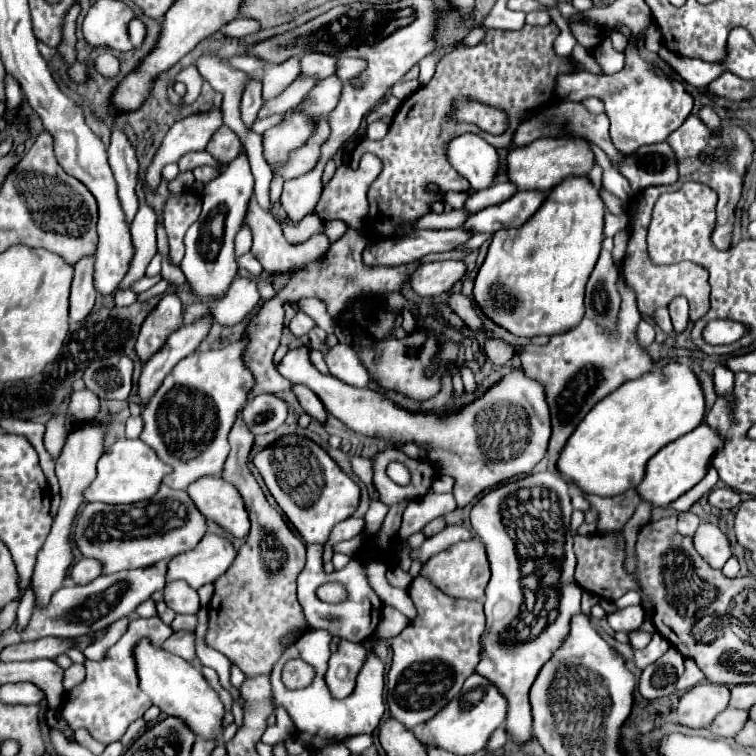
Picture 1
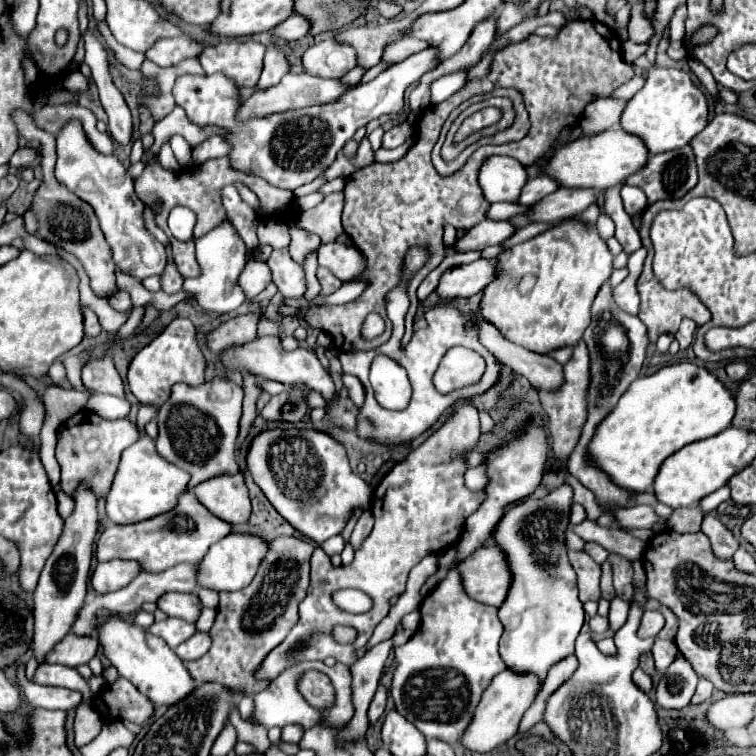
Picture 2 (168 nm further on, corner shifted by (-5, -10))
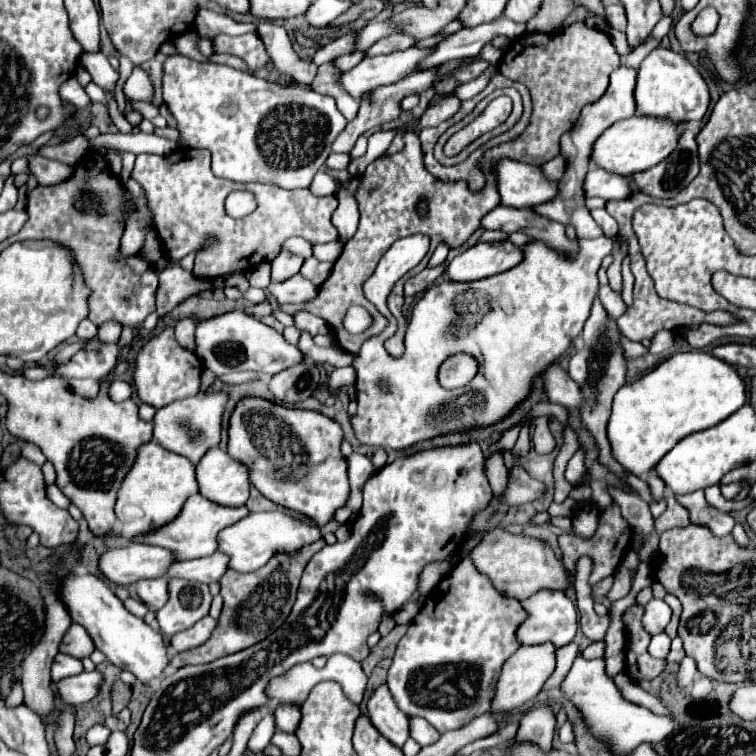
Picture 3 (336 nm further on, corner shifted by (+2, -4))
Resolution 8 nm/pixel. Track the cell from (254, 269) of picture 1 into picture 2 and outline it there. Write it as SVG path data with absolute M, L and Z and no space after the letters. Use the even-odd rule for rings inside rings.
M249 258L247 264L249 264L249 268L247 270L243 268L243 272L239 276L239 286L243 288L247 300L253 300L271 282L271 270L265 262L259 262L253 258ZM263 272L265 272L265 278L263 278Z

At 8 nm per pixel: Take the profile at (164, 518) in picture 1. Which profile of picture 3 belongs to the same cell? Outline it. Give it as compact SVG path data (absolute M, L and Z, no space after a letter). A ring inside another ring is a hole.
M194 494L190 496L186 502L184 502L184 508L180 510L180 514L156 528L156 530L150 530L148 534L142 534L142 536L136 536L132 538L130 542L124 542L122 536L114 536L114 534L108 534L104 536L104 542L108 548L122 548L122 546L130 546L130 544L150 544L150 546L160 546L160 548L166 548L174 554L176 560L184 560L184 558L200 558L200 556L208 556L208 554L214 554L216 552L216 534L226 528L226 526L232 526L234 522L242 520L244 516L248 516L248 510L244 506L240 508L228 508L228 506L220 506L220 504L214 504L206 498L202 498L200 494Z

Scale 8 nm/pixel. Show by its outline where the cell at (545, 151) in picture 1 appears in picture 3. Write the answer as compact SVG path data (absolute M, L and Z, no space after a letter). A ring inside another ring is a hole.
M632 116L612 124L608 130L600 134L600 138L592 146L590 164L594 168L602 168L612 174L632 176L636 172L648 170L662 162L674 148L678 134L684 130L686 124L668 124L668 120L652 120L648 116Z

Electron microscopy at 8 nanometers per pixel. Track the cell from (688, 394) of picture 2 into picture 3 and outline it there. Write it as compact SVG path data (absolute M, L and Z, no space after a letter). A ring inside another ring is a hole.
M684 352L664 360L642 378L624 384L612 406L608 420L608 440L612 456L634 476L650 472L660 458L684 436L716 426L746 402L746 390L736 370L706 352Z

